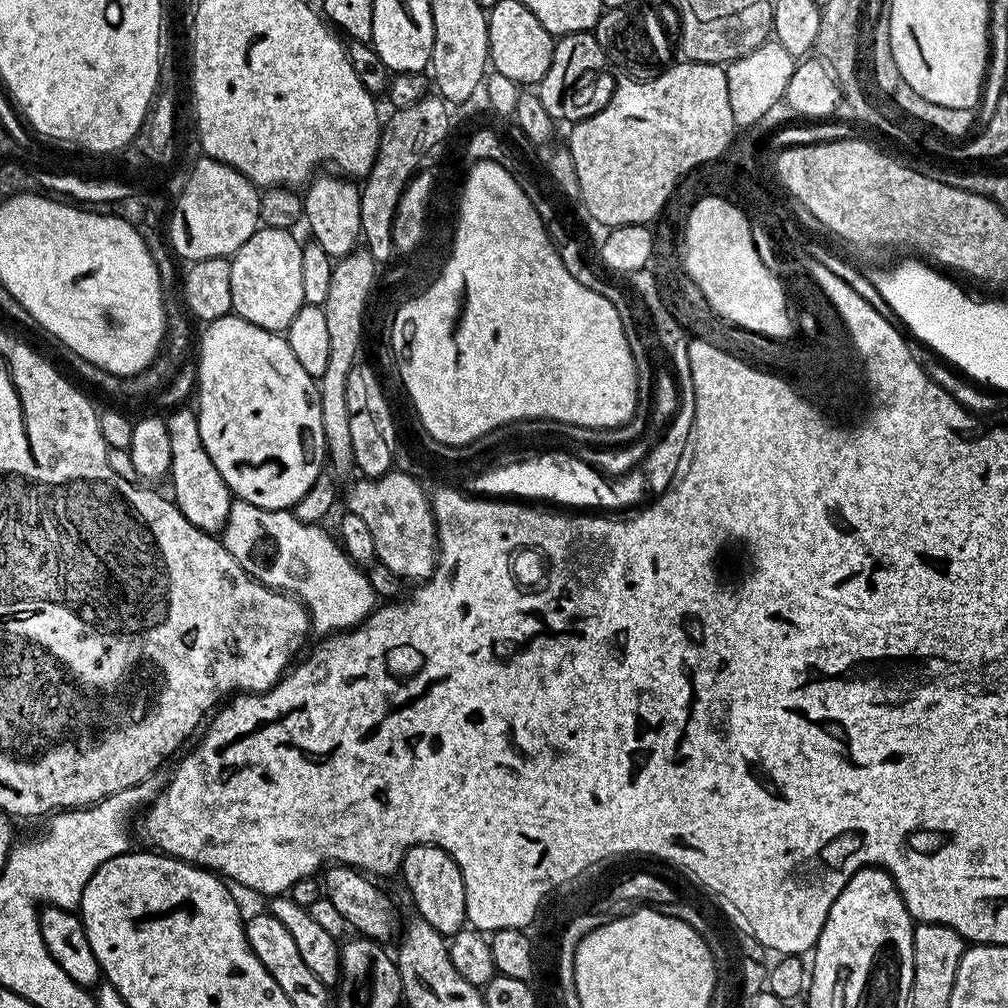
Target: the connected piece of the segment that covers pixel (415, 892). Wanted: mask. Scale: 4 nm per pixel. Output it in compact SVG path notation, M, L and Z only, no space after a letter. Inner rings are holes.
M415 844L412 846L403 856L400 878L403 878L404 884L414 902L417 910L415 913L422 920L430 923L430 926L434 926L439 933L451 936L465 927L467 923L465 914L465 883L462 882L462 874L458 864L446 854L444 848L433 844Z

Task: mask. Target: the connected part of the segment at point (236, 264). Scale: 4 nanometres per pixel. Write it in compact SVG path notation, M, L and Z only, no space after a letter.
M261 226L256 233L234 253L230 259L230 298L232 299L232 312L241 316L246 322L254 326L262 326L271 332L287 333L290 322L294 322L294 314L304 303L302 294L302 254L304 244L296 241L296 232L289 229L274 229Z

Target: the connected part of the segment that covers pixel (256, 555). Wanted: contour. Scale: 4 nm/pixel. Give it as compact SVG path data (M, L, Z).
M235 499L222 529L221 543L251 577L279 592L294 596L308 611L309 627L318 636L329 636L357 626L375 611L378 597L367 575L345 554L339 541L318 524L304 524L289 509L270 511Z

